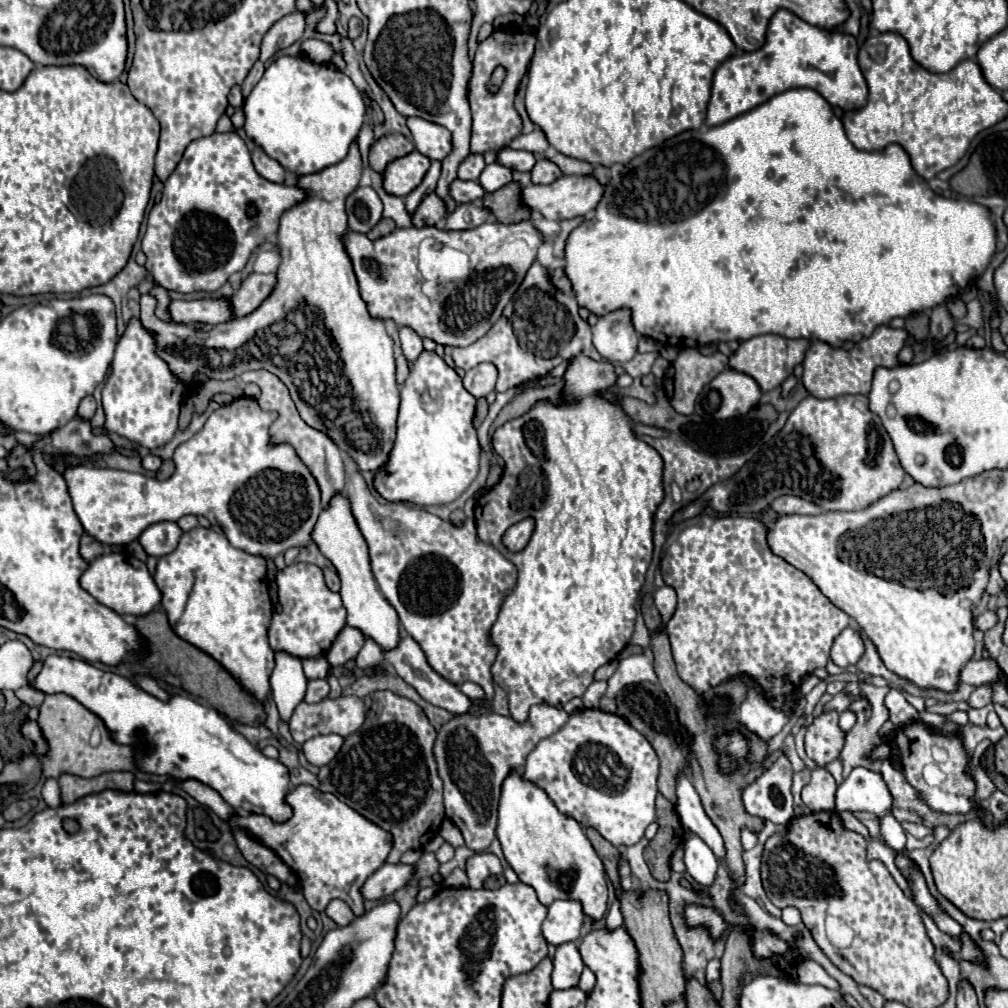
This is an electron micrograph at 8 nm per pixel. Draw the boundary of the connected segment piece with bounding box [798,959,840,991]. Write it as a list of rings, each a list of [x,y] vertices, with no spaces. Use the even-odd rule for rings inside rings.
[[[806,959],[801,963],[798,972],[800,972],[800,976],[804,976],[802,982],[800,982],[802,984],[821,984],[832,990],[840,990],[839,983],[812,959]]]

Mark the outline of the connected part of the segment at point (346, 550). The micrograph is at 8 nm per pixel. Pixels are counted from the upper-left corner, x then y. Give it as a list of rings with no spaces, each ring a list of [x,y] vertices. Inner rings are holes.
[[[336,494],[330,502],[328,510],[322,510],[312,540],[320,546],[324,556],[336,566],[338,576],[342,580],[340,596],[344,602],[344,608],[348,610],[348,626],[354,626],[362,630],[364,636],[372,636],[382,648],[390,650],[400,640],[400,624],[396,610],[388,604],[388,600],[382,596],[382,592],[376,586],[376,580],[370,570],[368,560],[368,546],[364,538],[360,536],[360,530],[356,528],[356,520],[352,516],[348,498],[342,494]]]

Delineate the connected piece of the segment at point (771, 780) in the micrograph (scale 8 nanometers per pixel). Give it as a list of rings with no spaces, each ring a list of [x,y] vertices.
[[[780,756],[756,782],[752,782],[744,790],[744,810],[774,824],[788,826],[794,818],[794,802],[790,788],[792,766],[786,756]]]

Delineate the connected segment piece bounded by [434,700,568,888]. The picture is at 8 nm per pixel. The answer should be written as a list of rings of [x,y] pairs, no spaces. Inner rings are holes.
[[[472,700],[472,712],[456,714],[450,722],[442,724],[440,730],[438,730],[436,742],[434,742],[434,756],[436,756],[436,764],[438,764],[438,776],[444,782],[446,816],[460,828],[466,846],[476,850],[476,856],[472,856],[466,864],[466,874],[470,878],[470,888],[482,888],[482,884],[488,876],[502,872],[500,860],[494,854],[484,852],[492,844],[492,840],[496,838],[494,830],[496,830],[496,812],[498,812],[498,798],[500,798],[502,780],[510,774],[512,768],[520,768],[524,764],[526,756],[532,752],[532,748],[542,738],[548,738],[550,734],[560,730],[564,726],[564,722],[568,720],[568,714],[564,712],[564,708],[556,708],[556,706],[550,706],[550,704],[534,704],[528,712],[526,722],[516,722],[516,720],[512,720],[512,716],[500,716],[500,714],[494,714],[494,712],[476,714],[476,706],[488,710],[486,700]]]

